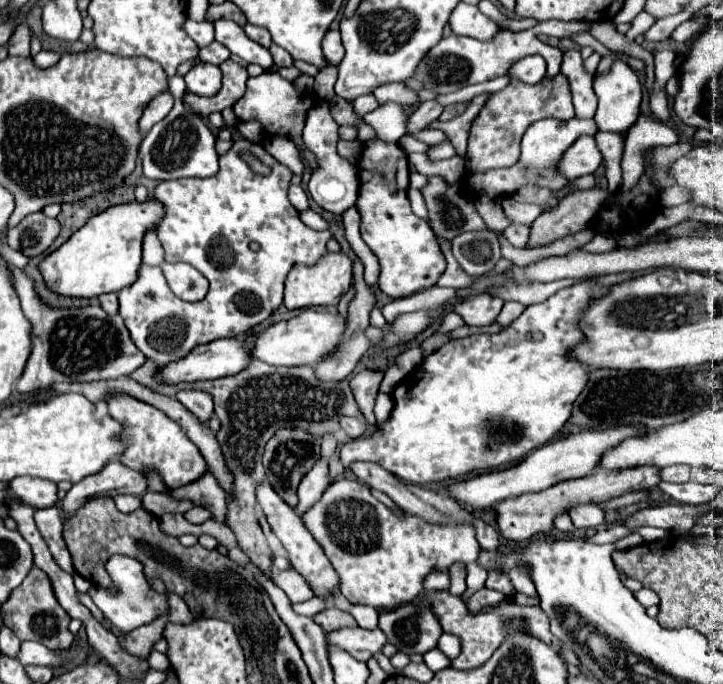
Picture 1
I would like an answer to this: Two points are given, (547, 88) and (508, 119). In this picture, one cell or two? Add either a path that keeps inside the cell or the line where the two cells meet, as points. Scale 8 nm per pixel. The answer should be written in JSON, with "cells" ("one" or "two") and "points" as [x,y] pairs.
{"cells":"one","points":[[509,113]]}

